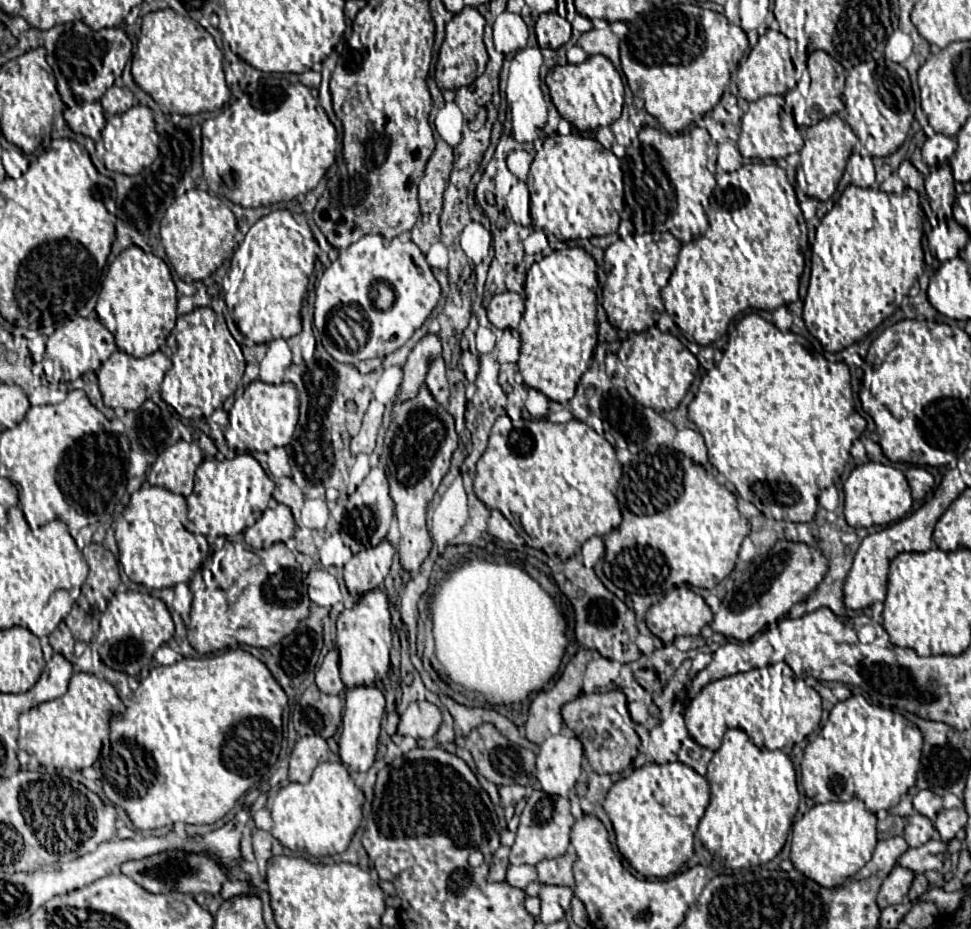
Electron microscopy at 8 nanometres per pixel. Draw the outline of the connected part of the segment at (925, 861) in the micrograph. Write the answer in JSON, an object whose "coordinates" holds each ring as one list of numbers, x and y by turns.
{"coordinates":[[931,839,917,849,909,849,899,859,899,865,907,867,915,873,923,873,929,869,941,869,945,855,947,855,947,843,941,839]]}

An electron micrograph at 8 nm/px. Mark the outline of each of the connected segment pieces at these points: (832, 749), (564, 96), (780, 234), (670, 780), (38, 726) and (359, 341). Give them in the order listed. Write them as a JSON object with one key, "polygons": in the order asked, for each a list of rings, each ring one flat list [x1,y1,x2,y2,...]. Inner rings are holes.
{"polygons":[[[853,695,845,701,839,701,839,705,831,709,829,719,819,731,819,735,805,749,805,757,801,761,801,773,803,773,801,783,805,795,811,797,815,803,849,801,857,797,873,813,877,813,879,809,891,809,899,803,901,795,905,795,907,789,915,785,921,745,923,745,921,731,913,723,909,723,903,715,891,709,883,709,880,705,869,705,861,695]],[[587,57,581,65,557,65,549,69,545,83,549,87,549,95,559,115,575,125,579,131,597,131,599,127,607,127,621,117,623,107,623,81,617,69,607,61,607,57]],[[749,163,727,173,727,179,729,183,724,185,724,173,716,175,717,189,713,191,711,207,707,211,709,229,699,241,681,247,677,267,671,273,667,287,661,289,665,311,673,317,679,329,691,335,699,345,709,345,719,339,729,323,747,307,773,311,781,305,795,303,799,299,797,289,805,265,804,252,809,248,807,225,795,190,781,167]],[[649,763,639,769,635,769,629,777,619,779,611,785,611,789,605,795,605,813,609,815,615,835,617,835,617,847,621,855,629,861,633,869,643,873,645,877,671,877,675,875,681,865,693,855,693,835,695,829,709,805,709,783,705,777,695,773,685,763]],[[73,673,69,691,63,697,41,703,19,717,19,747,23,751,27,751,29,755,35,755,37,761,43,765,49,775,53,775,53,768,55,771,61,771,63,767,67,767,67,769,91,767,97,761,99,753,99,759,101,759,103,753,111,751,107,727,109,727,111,715,120,711,120,702,115,687,107,680,91,675,91,673]],[[363,235,359,241,351,243,347,249,339,251,339,257,325,269,317,285,315,299,315,327,321,335,323,347,341,363,359,363,371,357,385,357,405,345,411,335,425,323,441,297,441,285,435,279,421,249,401,237,383,239,381,235],[333,315,339,315,343,323,335,323]]]}

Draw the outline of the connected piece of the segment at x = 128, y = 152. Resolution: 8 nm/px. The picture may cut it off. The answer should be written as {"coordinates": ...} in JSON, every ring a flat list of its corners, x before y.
{"coordinates":[[135,105,121,115,113,115,113,119,107,117,105,129,101,131,101,139,95,143,95,153,91,155,91,160,95,167,96,162,97,164,102,162,109,171,123,175,137,175,157,159,158,143,159,135,155,131,151,109,145,105]]}

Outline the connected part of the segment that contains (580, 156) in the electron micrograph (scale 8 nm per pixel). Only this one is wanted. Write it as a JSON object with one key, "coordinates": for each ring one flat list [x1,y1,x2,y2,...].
{"coordinates":[[581,135,547,137,541,149,535,153,525,181,529,187,533,227,555,236,559,241,615,233,619,227,619,213,625,209,623,172,620,166,621,161,612,151,605,149,595,139]]}

